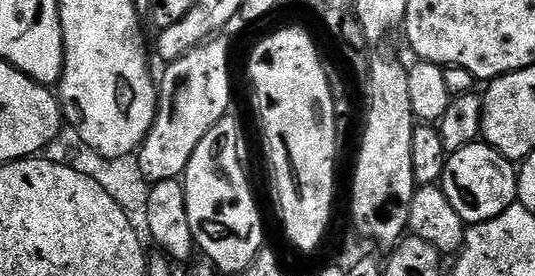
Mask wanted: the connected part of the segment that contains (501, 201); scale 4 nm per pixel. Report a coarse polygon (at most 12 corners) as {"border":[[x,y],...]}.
{"border":[[480,140],[447,155],[441,188],[463,223],[519,197],[517,166]]}

